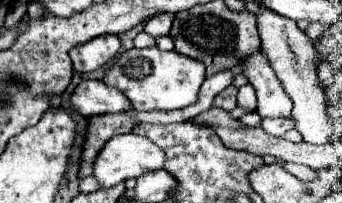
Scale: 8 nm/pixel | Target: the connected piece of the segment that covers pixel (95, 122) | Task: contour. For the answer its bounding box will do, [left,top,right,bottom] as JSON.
[80,114,140,178]

